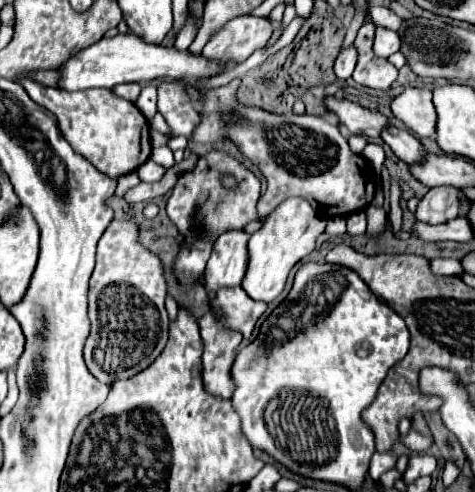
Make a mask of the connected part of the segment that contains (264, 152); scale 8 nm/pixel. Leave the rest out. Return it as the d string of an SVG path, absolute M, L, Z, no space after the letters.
M234 79L224 87L216 87L204 93L204 105L200 107L202 123L194 129L192 137L198 143L214 143L222 137L228 137L240 147L244 155L252 159L254 165L258 165L262 175L268 179L268 189L264 197L258 201L260 215L268 215L270 211L274 211L274 207L278 207L278 203L282 203L288 197L306 199L308 203L312 203L314 211L322 219L330 219L336 215L346 217L350 213L366 209L372 203L376 193L376 175L372 171L372 165L362 155L356 155L350 151L348 141L340 133L338 125L316 115L272 115L258 107L244 107L234 99L238 85L240 85L240 79Z

